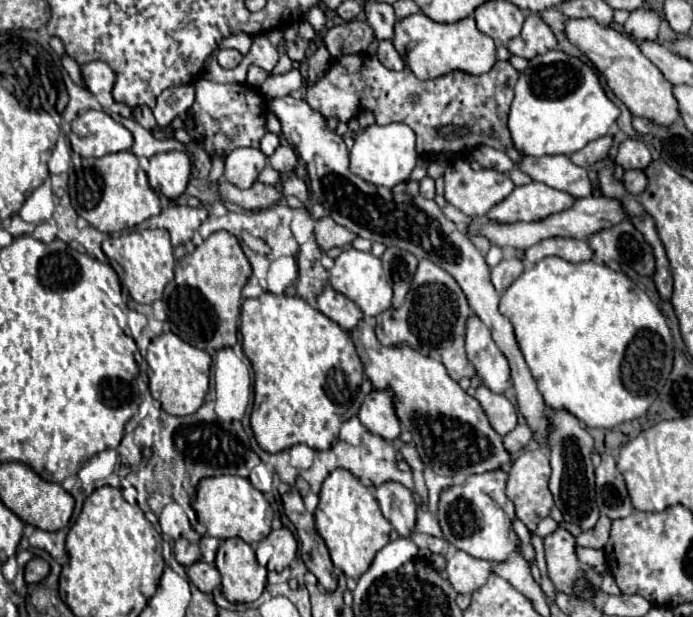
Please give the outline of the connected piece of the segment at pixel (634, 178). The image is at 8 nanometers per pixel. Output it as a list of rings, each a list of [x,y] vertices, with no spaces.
[[[625,171],[625,177],[623,177],[623,185],[625,189],[631,193],[631,195],[641,195],[647,185],[649,185],[649,179],[643,171]]]

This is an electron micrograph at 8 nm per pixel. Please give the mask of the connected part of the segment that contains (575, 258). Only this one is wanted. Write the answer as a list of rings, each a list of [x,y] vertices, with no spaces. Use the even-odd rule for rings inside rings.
[[[565,237],[543,239],[525,251],[525,259],[529,263],[537,263],[549,255],[557,255],[569,263],[583,263],[583,261],[593,259],[593,251],[589,249],[587,241],[565,239]]]

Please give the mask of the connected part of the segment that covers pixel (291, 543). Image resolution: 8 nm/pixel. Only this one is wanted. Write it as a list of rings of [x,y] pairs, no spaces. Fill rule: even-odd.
[[[287,527],[271,531],[255,550],[257,561],[269,571],[283,571],[297,555],[297,541]]]

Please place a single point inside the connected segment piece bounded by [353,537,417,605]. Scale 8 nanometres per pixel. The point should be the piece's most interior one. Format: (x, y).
(395, 553)

